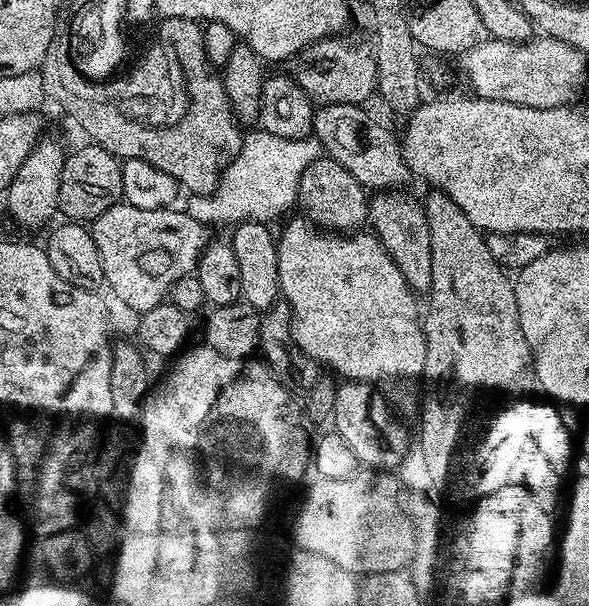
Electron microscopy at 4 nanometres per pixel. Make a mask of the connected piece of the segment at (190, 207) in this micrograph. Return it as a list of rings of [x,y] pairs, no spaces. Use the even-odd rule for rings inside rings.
[[[262,130],[251,131],[244,135],[239,153],[223,169],[214,192],[209,196],[192,195],[191,201],[185,204],[185,211],[202,224],[234,226],[244,220],[272,222],[278,216],[286,217],[292,211],[290,208],[296,207],[298,182],[305,168],[321,156],[319,141],[314,135],[290,140]]]

